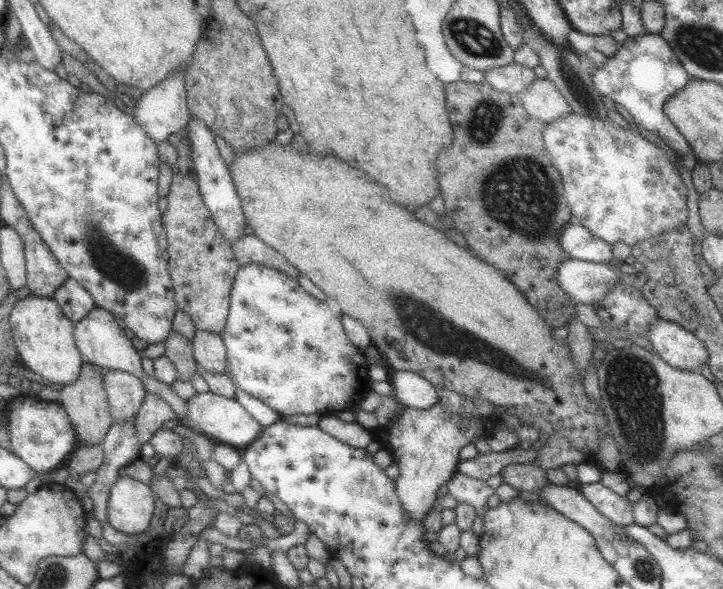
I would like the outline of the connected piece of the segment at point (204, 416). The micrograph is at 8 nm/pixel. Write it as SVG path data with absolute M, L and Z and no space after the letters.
M211 391L195 393L185 400L185 426L201 432L221 444L241 447L248 445L259 436L263 427L235 401L235 398L225 398L224 396L212 393Z

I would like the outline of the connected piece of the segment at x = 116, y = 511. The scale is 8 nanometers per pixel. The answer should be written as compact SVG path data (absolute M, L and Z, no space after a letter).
M119 476L109 489L107 522L125 535L143 533L149 527L155 500L148 484Z

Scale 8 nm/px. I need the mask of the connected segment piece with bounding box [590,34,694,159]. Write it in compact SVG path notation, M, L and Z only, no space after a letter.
M659 34L627 37L614 56L607 58L601 67L590 73L593 87L609 104L619 104L627 114L647 132L657 134L677 157L694 157L685 137L663 113L663 104L674 96L690 80L690 76L674 57L668 43Z

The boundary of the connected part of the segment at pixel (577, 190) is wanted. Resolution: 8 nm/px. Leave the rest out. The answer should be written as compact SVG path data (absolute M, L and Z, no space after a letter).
M567 112L567 116L547 123L541 132L541 139L553 167L559 172L565 203L573 218L608 245L623 242L632 247L661 231L685 225L687 189L669 163L665 152L640 134L631 132L629 128L619 128L609 118L597 120L591 116Z

